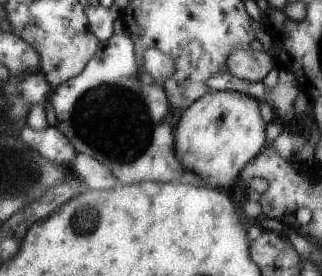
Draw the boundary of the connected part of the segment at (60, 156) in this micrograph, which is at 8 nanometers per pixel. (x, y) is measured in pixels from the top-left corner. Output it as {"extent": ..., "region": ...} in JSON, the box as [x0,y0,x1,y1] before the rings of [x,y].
{"extent":[21,127,78,164],"region":[[[27,127],[21,133],[21,139],[31,149],[36,149],[44,159],[50,159],[52,163],[70,164],[78,155],[74,145],[57,129],[57,127],[46,127],[38,131],[34,127]]]}

